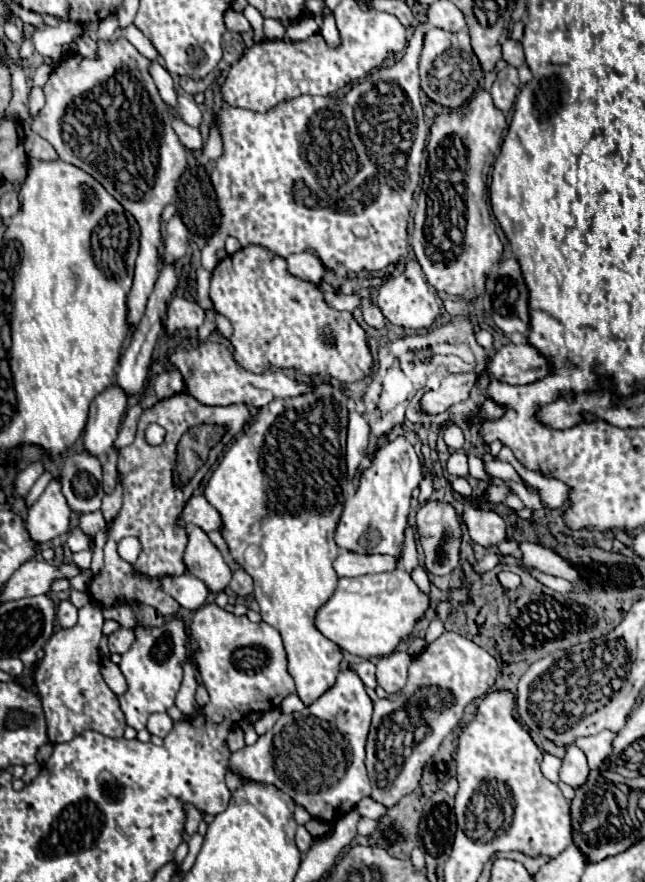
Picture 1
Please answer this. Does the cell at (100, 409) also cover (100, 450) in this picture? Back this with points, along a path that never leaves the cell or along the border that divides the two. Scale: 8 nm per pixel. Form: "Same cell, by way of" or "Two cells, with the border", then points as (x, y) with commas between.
Same cell, by way of (98, 430)

